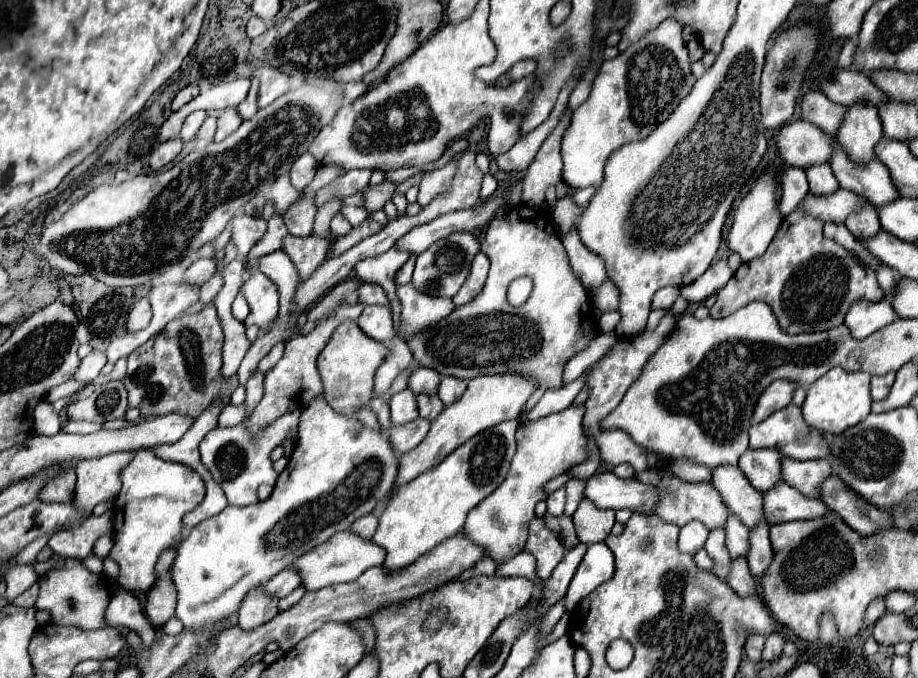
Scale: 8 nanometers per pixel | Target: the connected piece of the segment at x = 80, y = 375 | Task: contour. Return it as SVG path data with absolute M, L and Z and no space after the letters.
M90 352L78 366L78 370L72 374L72 380L80 380L84 384L90 384L98 374L100 370L104 368L106 364L106 354L104 352Z

